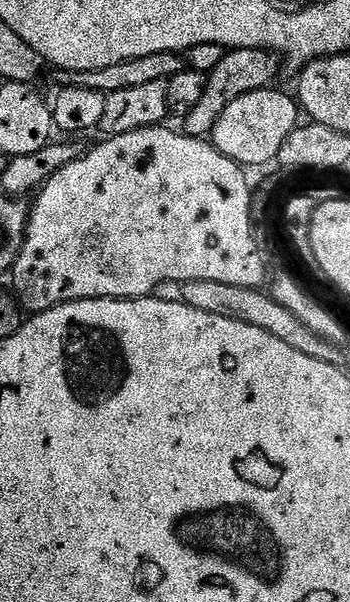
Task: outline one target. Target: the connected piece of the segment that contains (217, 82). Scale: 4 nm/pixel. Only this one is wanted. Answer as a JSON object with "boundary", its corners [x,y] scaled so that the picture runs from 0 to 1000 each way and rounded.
{"boundary":[[[663,81],[637,86],[629,105],[603,121],[589,123],[589,143],[583,159],[571,164],[571,173],[549,178],[526,198],[526,219],[537,228],[597,229],[609,223],[617,204],[629,191],[640,191],[640,183],[686,158],[709,158],[734,148],[766,148],[786,140],[794,128],[797,96],[763,81]]]}

